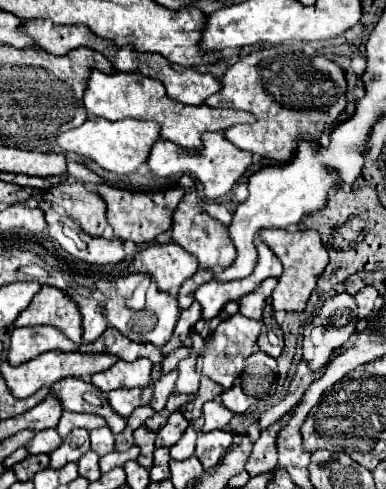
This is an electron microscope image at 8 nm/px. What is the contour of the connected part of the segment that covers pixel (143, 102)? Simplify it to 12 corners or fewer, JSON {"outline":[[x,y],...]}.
{"outline":[[90,70],[88,116],[154,120],[186,150],[250,112],[184,106],[142,74]]}

